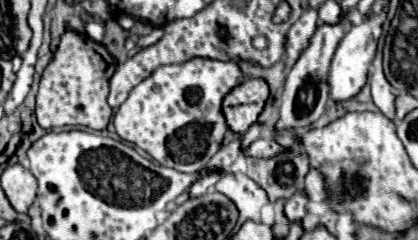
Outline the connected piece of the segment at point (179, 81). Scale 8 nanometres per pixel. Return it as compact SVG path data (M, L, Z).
M190 58L182 64L158 66L148 78L134 86L114 116L116 134L146 150L162 166L178 172L198 172L222 146L230 130L222 114L224 96L242 80L236 62Z

